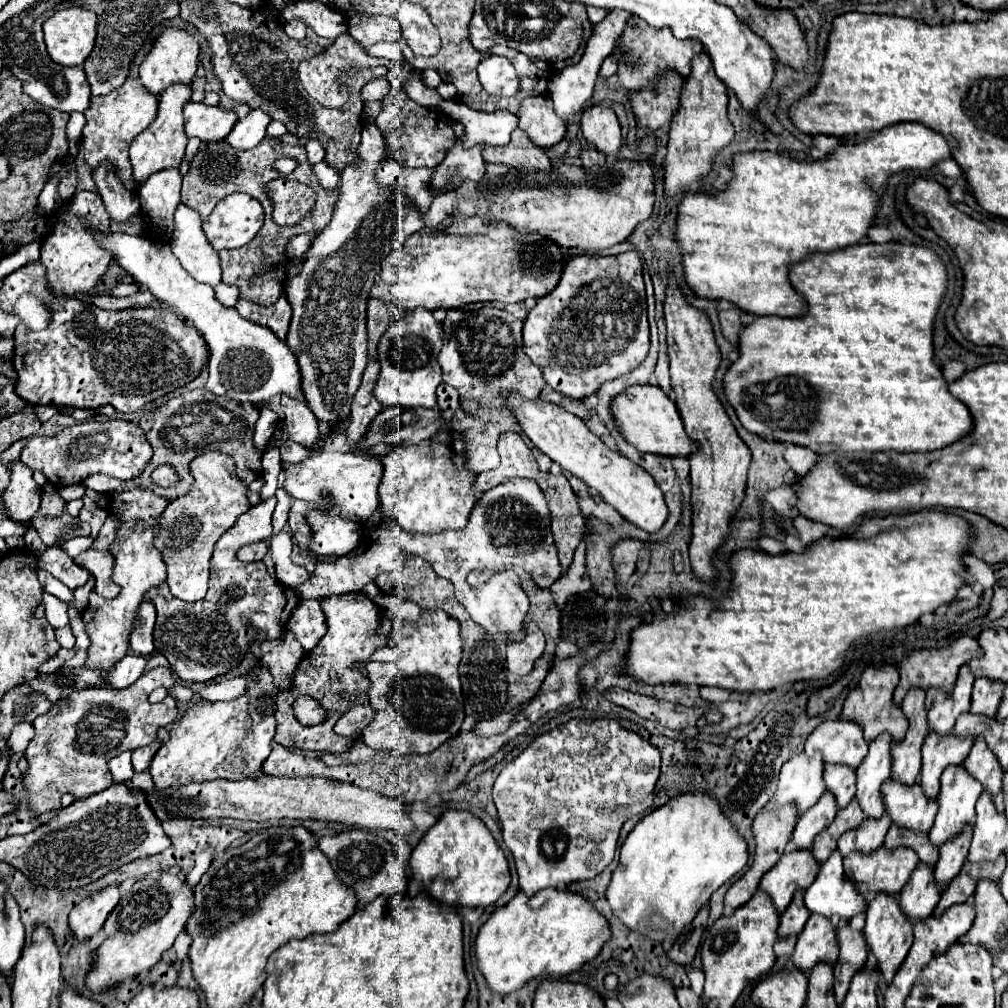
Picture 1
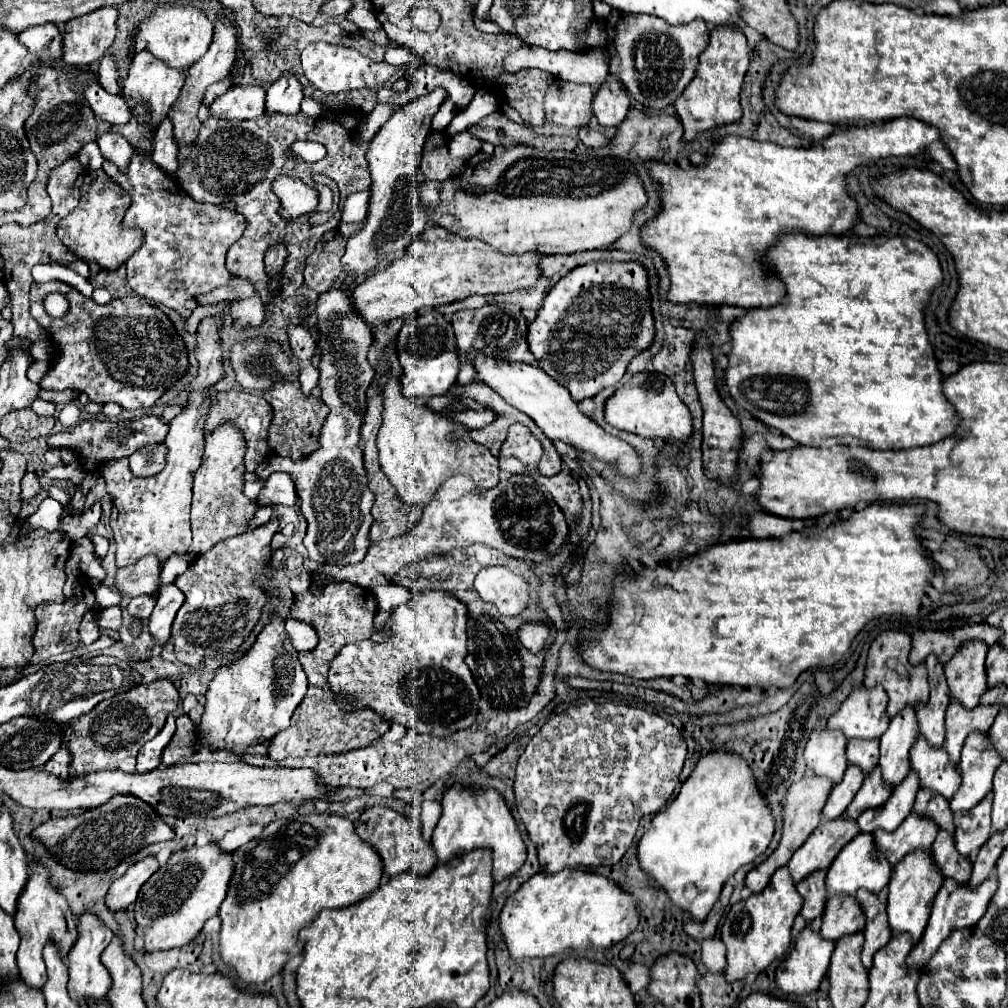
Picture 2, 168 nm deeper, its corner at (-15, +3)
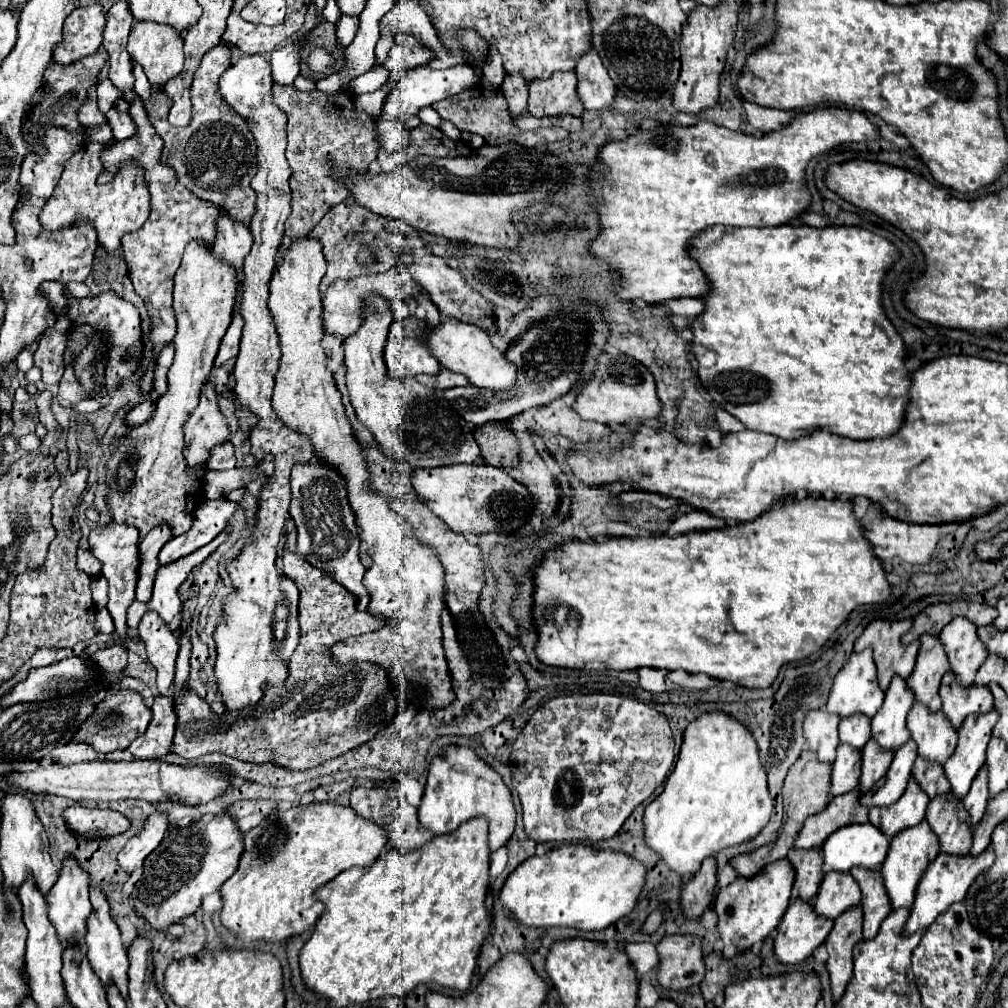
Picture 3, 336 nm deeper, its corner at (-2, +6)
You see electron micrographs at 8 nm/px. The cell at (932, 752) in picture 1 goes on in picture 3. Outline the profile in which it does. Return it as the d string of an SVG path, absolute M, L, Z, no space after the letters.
M951 671L945 673L941 681L941 699L943 699L943 713L949 717L955 729L959 729L961 721L969 715L981 715L993 709L993 695L989 687L959 687L959 681Z

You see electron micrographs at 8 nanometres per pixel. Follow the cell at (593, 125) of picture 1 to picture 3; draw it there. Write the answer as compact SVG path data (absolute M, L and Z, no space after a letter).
M589 49L577 59L575 73L579 79L579 99L583 101L585 109L597 111L611 107L615 97L615 85L595 49Z

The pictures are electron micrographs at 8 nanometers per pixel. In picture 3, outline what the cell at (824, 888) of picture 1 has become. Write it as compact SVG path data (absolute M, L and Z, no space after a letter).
M871 823L841 827L823 843L825 873L849 871L857 865L879 869L879 865L885 861L889 843L891 839L883 839L879 827L871 827Z

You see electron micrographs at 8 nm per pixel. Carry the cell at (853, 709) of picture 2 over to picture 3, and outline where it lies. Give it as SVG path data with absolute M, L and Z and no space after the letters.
M863 649L861 653L853 651L847 665L843 665L843 669L837 673L837 677L833 681L825 709L829 713L837 713L839 717L849 717L855 713L863 713L867 717L873 717L879 711L881 703L883 703L883 691L877 683L877 667L873 663L871 649Z

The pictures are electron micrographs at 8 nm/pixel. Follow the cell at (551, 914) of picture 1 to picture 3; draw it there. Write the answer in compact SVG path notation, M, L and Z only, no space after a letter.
M561 843L555 845L551 851L547 851L545 857L533 855L527 861L523 861L507 877L499 897L503 905L519 919L519 923L527 927L559 925L559 927L575 927L579 931L601 931L611 923L615 923L619 917L625 917L633 909L645 885L645 875L647 875L647 867L641 861L631 859L631 855L623 851L597 849L585 843Z

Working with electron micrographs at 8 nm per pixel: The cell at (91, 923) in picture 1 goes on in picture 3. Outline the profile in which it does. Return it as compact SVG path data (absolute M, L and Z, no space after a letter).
M153 811L143 829L133 835L127 845L121 849L119 853L119 865L123 871L137 871L145 857L161 843L163 835L167 831L167 813L161 813L161 811Z

